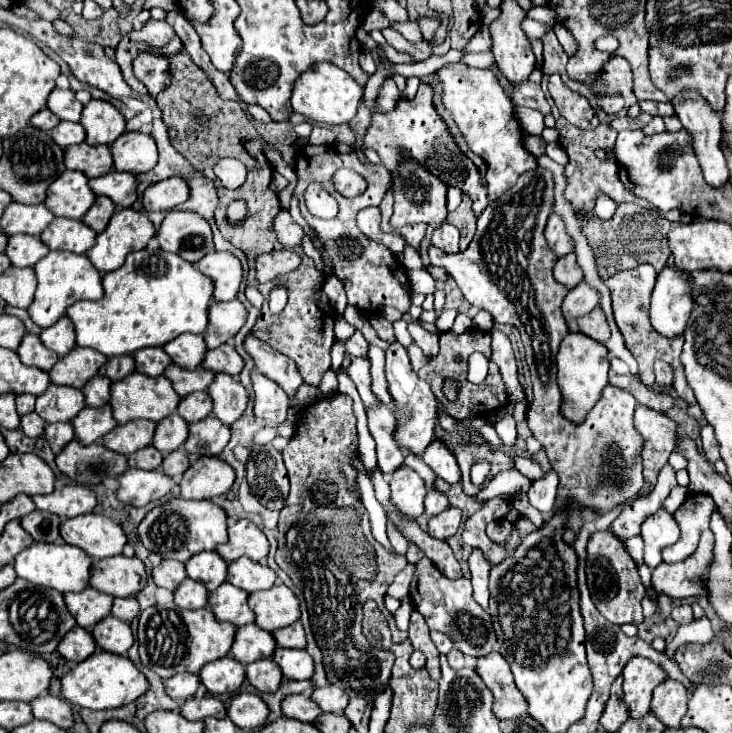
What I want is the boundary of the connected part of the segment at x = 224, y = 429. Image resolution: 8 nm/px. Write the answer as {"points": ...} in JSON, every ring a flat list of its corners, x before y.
{"points":[[208,416,200,422,190,424,190,436,184,448,190,454,218,456,230,440,230,426,222,424,216,416]]}

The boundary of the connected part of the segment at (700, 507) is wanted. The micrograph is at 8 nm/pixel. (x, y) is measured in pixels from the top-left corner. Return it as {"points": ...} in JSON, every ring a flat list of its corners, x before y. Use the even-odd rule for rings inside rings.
{"points":[[694,492,688,494,686,502,674,512,674,518,678,520,678,526,682,530,680,540,662,552,664,562,682,562,696,550,702,530,710,526,714,508,716,504,714,500,710,500,710,496]]}

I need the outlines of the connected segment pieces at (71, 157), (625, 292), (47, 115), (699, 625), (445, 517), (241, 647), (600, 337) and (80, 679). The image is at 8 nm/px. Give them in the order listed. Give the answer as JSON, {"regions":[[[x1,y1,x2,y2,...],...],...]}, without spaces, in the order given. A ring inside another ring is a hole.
{"regions":[[[82,142,66,148,64,158,66,158,68,170,80,170,88,178,98,178,112,170,112,152,106,144,90,146]],[[642,264,634,270,626,270,626,272,618,272,612,278,606,280,606,286,612,292,612,306,614,306,614,318,616,324,624,336,626,348,632,352,632,356,636,358,638,366,640,366,640,376,642,382,646,382,648,386,653,385,653,362,656,358,668,362,674,368,674,390,676,394,686,400,688,404,694,404,694,392,688,388,686,384,686,376,684,376,684,368,680,364,680,350,682,350,682,336,674,336,674,338,666,338,662,334,658,334,650,322,650,296,656,284,656,276,658,272,650,266,650,264]],[[50,108,40,110,40,112,38,112,38,114,34,114,34,116,32,116,32,120,30,120,30,124,32,124,32,126,42,128,42,130,52,130,58,122,60,122,60,118,58,118,58,116,54,116,54,112,50,112]],[[704,616,700,618,698,622,690,622,686,626,680,626,678,628,678,634,674,636,674,640,668,644,668,652,670,652,670,658,674,658,674,650,686,642,698,642,698,644,704,644,704,642,710,642,714,638,714,632,712,632,712,626,710,626,710,620]],[[448,506,448,510,440,512,438,516,432,516,428,520,428,532,434,538,450,538,456,534,458,526,460,526,460,518,462,518,462,510,456,506]],[[246,624,236,630,236,640,232,646,232,656,242,662,250,664,254,660,270,658,276,650,276,640,270,632,258,628,256,624]],[[596,306,590,314,578,318,578,330,598,342,606,342,610,338,610,328,604,316,604,310,600,306]],[[96,650,90,658,84,662,78,662,70,674,62,678,62,696,76,706,90,708,90,710,110,710,126,706,134,700,138,700,146,690,150,688,146,676,134,666,134,662,128,656,112,654,106,650]]]}

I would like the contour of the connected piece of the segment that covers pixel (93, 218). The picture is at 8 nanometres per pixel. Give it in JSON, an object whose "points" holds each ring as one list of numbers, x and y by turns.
{"points":[[98,196,96,202,92,204,92,208,86,212,86,216,84,216,82,220,84,220,92,230,96,230,96,232,100,234,100,232,106,228,108,220,112,218,114,210,116,210,116,206,114,206,114,202,112,202,110,198]]}

